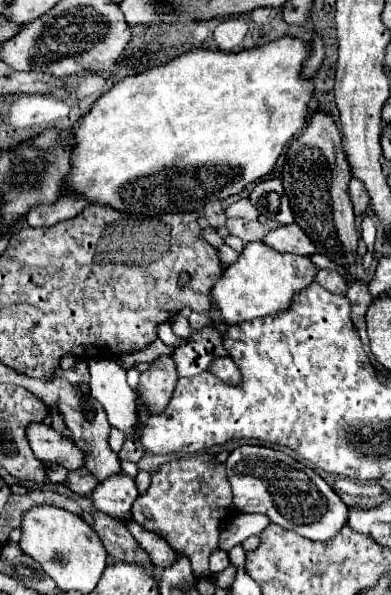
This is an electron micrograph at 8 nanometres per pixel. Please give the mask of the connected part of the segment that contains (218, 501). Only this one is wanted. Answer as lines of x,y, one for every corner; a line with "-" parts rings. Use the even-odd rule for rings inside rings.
202,453
174,459
152,473
152,483
144,495
134,501
132,519
146,531
160,533
174,551
190,557
192,571
208,577
208,557
218,549
218,525
232,515
232,491
224,473
224,463
214,463
214,455

